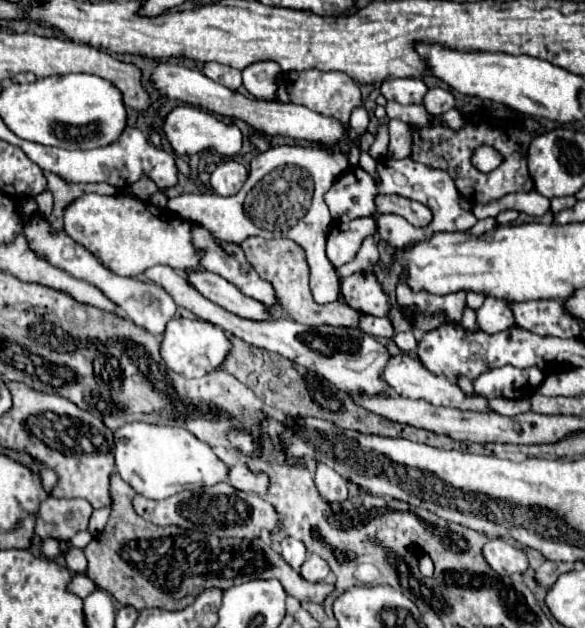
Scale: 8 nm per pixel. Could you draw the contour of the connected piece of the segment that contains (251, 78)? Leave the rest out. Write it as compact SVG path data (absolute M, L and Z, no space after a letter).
M272 61L254 63L242 71L244 87L256 99L274 99L276 81L278 81L280 73L282 71L280 71L278 63L272 63Z

